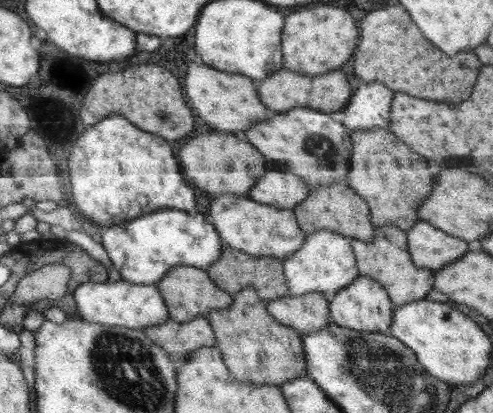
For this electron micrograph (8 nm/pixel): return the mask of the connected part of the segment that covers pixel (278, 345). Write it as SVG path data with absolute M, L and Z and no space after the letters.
M254 287L233 295L233 302L222 311L209 311L210 323L224 363L236 379L282 386L291 379L306 377L307 367L301 334L274 320Z

